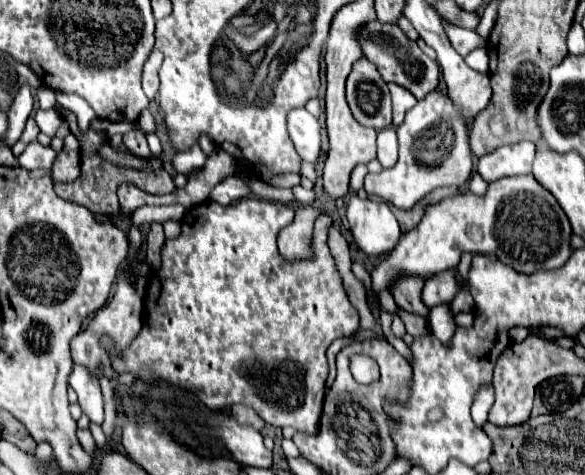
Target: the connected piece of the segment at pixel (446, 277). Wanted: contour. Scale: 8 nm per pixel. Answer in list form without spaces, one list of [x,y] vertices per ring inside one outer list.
[[[445,270],[427,278],[421,298],[429,308],[433,308],[437,304],[449,304],[459,290],[461,284],[457,280],[457,270]]]

